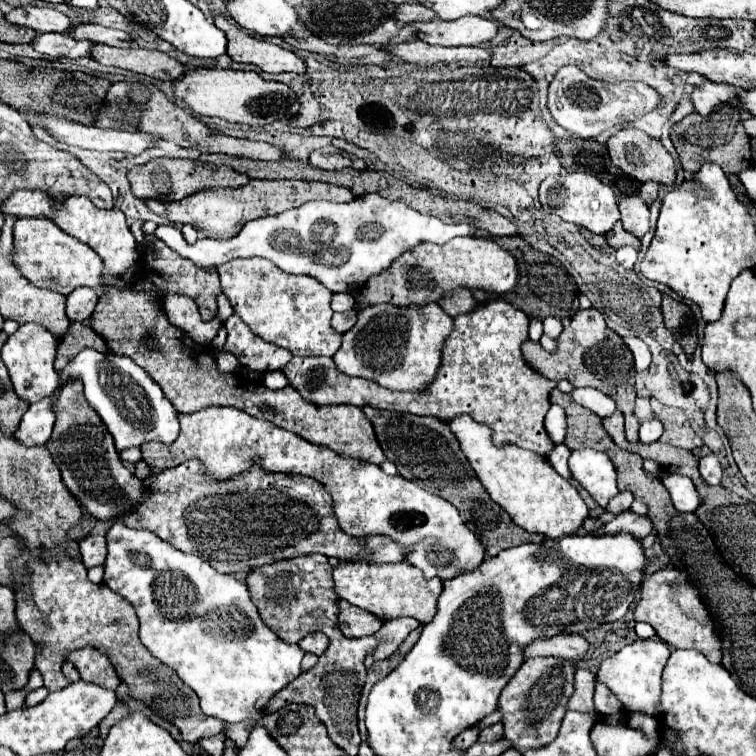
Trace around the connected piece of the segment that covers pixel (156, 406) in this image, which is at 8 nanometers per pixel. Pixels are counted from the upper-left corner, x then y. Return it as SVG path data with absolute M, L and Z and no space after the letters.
M84 349L60 373L60 385L74 379L82 379L86 399L106 423L118 451L140 447L148 441L158 441L162 445L170 445L176 441L180 425L174 405L164 397L162 389L150 379L150 375L142 367L132 363L132 359L112 353L100 355L98 351Z

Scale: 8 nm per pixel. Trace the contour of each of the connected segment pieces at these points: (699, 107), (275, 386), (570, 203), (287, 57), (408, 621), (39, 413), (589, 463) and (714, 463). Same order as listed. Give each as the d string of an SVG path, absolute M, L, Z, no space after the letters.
M702 81L700 85L694 87L690 101L700 115L708 115L714 107L732 101L732 95L736 95L736 89L726 85L726 83L712 83L712 81Z
M282 371L264 373L260 381L262 381L262 385L264 385L264 387L268 387L268 389L272 389L272 391L278 391L278 389L284 389L284 387L288 387L288 385L290 385L290 381L284 377L284 373L282 373Z
M590 173L550 175L540 185L540 203L546 213L554 213L568 223L586 227L592 233L608 233L620 219L614 191Z
M222 15L216 17L214 23L226 33L228 55L236 63L250 63L266 73L306 73L306 63L296 53L244 33L240 27L230 23L230 19Z
M398 617L398 619L384 621L382 629L376 633L378 645L372 651L372 657L374 659L388 659L398 649L398 645L408 637L408 633L414 631L418 625L420 623L412 617Z
M53 394L42 399L40 403L32 403L28 407L28 411L24 413L24 417L20 421L20 427L14 433L16 441L20 439L22 445L36 447L36 445L44 445L50 440L55 423L55 414L51 408L52 402Z
M596 449L571 451L568 465L572 477L592 495L598 505L608 505L608 501L618 495L616 471L606 453Z
M710 453L700 459L700 475L708 485L720 485L722 469L720 469L720 461L716 459L716 455Z

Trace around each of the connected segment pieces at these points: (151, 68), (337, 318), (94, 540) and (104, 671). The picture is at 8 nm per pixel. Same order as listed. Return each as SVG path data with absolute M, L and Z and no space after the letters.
M94 45L90 57L102 65L112 65L120 69L128 69L132 73L142 73L160 81L176 81L184 75L184 65L176 59L168 57L162 51L148 51L140 47L108 47L108 45Z
M350 309L346 313L334 313L332 317L332 327L338 331L338 333L346 333L348 329L352 329L356 325L356 319L358 319L358 311Z
M90 535L90 537L82 539L78 543L78 547L80 547L82 563L86 565L86 569L104 563L104 559L106 559L106 537Z
M96 649L72 651L68 655L68 661L72 661L78 667L80 677L88 683L96 683L96 685L102 685L112 691L116 691L116 687L120 685L120 679L116 675L112 663Z

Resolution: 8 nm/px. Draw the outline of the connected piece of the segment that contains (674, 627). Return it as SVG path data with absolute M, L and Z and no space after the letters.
M662 569L646 577L640 589L640 601L634 611L634 617L636 621L650 623L656 629L656 635L670 647L698 649L708 657L708 661L712 663L722 661L722 639L714 631L712 615L702 603L698 589L690 583L688 573L684 573L684 585L680 569Z

